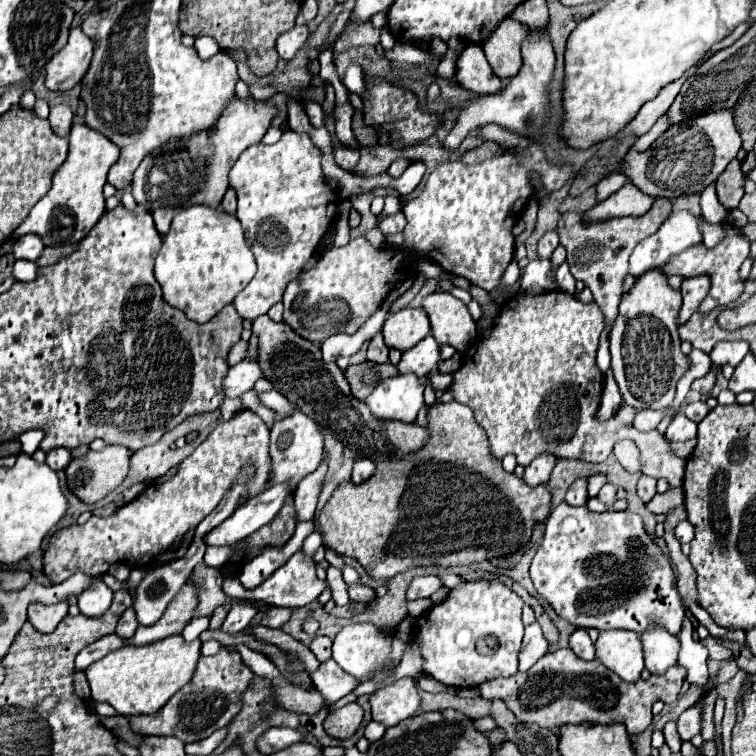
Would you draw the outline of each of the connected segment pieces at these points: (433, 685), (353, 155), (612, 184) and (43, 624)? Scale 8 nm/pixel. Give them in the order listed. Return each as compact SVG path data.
M421 676L419 678L419 688L425 690L425 692L445 692L447 690L445 684L441 684L439 680L435 680L431 676Z
M335 148L333 154L335 154L335 164L337 164L337 166L341 166L341 168L347 170L347 172L353 172L353 168L357 166L357 160L359 160L359 152L357 152L357 150Z
M613 172L613 174L609 174L609 176L605 176L603 180L599 180L597 182L597 202L603 202L603 200L607 200L611 194L615 194L623 184L625 184L625 176L623 174L619 174L619 172Z
M59 602L59 604L31 604L29 606L29 622L35 626L35 630L39 632L53 632L57 628L57 624L67 616L67 602Z

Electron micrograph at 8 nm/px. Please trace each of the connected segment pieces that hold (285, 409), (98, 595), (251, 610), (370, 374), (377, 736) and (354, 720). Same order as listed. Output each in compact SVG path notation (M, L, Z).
M277 390L263 392L263 394L259 394L259 398L263 400L263 404L267 408L271 408L275 412L275 420L281 420L283 416L291 414L293 408L295 408L295 404L289 404L289 400L281 392L277 392Z
M95 582L91 584L91 588L85 588L79 596L79 610L85 616L101 616L107 612L107 608L111 606L113 600L113 592L105 586L105 582Z
M251 604L233 606L233 608L231 608L231 612L227 614L227 618L225 618L225 622L223 622L221 630L229 632L229 634L237 634L237 632L245 630L245 628L253 622L253 618L255 618L255 614L257 614L257 612L259 612L259 610L257 610L255 606L251 606Z
M363 362L357 366L349 366L345 370L345 378L351 384L351 392L357 400L365 400L375 386L381 382L381 372L379 366L373 362Z
M371 721L364 730L364 736L370 741L375 742L380 740L385 733L386 728L385 726L376 721Z
M351 702L351 704L345 704L343 708L329 712L323 722L323 728L329 736L345 740L357 732L361 722L363 722L363 708L357 702Z

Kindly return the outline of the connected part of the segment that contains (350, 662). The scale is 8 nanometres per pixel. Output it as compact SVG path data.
M349 624L333 640L335 662L351 676L365 678L381 668L391 652L391 638L373 624Z

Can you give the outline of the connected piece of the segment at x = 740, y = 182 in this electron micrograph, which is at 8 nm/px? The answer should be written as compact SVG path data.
M731 160L729 166L725 168L725 172L717 178L717 196L719 196L719 202L727 208L727 210L733 210L737 208L739 200L743 198L745 190L745 176L741 172L741 164L739 160Z

